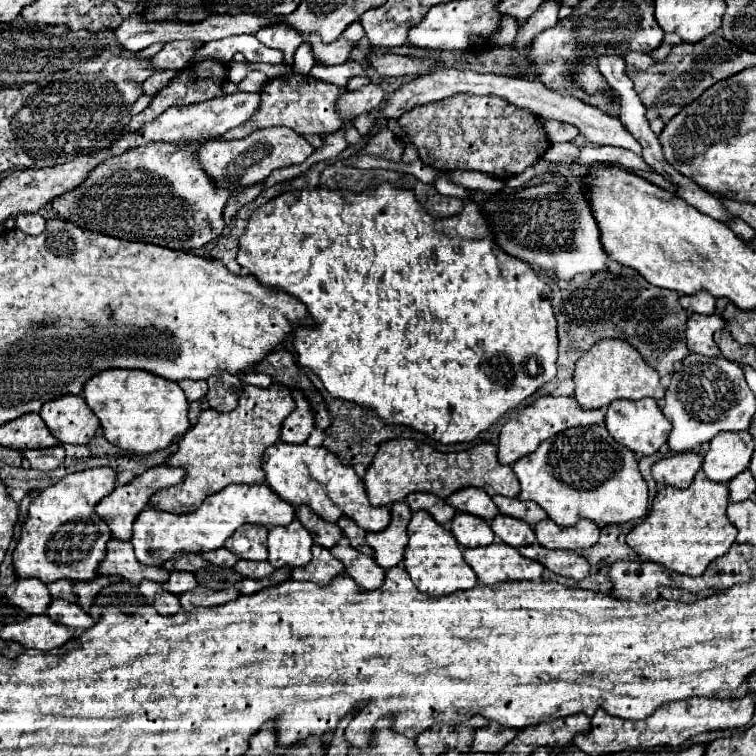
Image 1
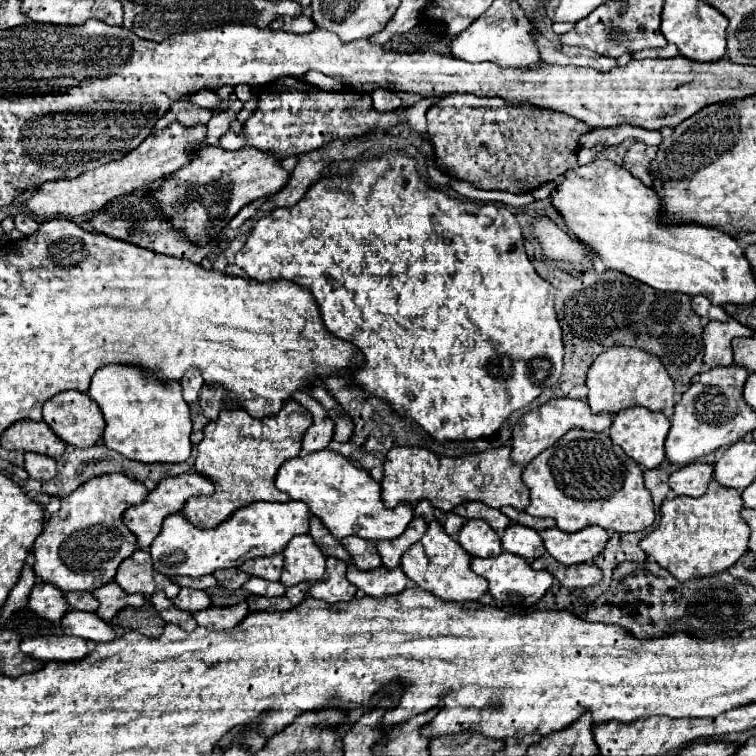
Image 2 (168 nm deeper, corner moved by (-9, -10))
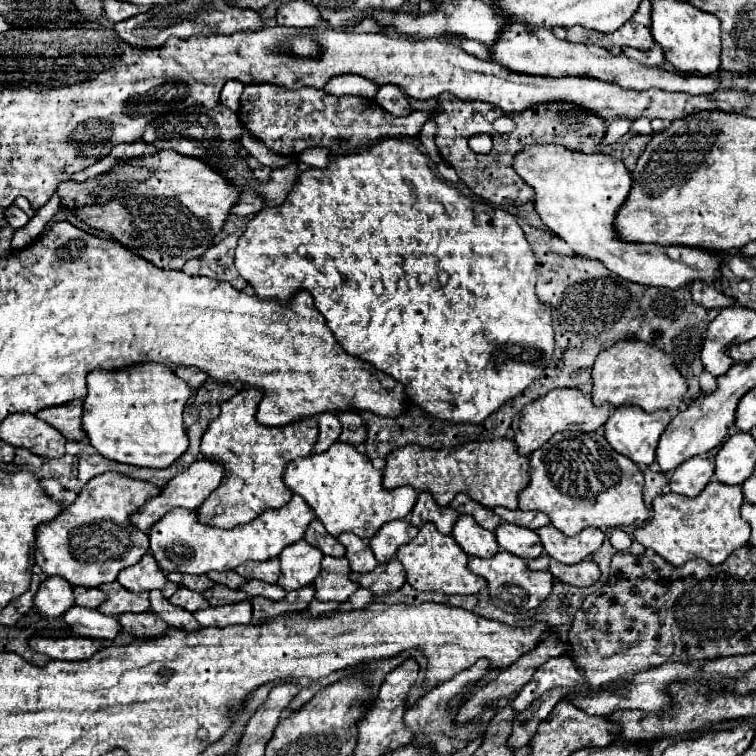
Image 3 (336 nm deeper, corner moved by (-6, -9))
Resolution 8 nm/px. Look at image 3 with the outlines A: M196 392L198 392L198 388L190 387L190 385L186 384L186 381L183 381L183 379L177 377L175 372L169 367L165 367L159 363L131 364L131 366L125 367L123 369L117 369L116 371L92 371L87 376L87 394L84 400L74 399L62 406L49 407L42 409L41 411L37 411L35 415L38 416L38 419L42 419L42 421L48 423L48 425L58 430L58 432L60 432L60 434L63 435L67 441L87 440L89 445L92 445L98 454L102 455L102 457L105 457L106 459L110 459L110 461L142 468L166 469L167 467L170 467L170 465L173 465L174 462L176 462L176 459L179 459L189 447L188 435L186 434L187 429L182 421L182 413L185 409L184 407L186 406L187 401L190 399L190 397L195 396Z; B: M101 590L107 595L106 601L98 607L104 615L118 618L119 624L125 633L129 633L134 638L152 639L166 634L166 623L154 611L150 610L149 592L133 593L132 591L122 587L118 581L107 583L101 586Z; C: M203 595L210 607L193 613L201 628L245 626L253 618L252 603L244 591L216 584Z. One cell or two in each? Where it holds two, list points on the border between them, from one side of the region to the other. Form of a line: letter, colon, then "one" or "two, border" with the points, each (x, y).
A: two, border (83, 400), (81, 429), (87, 439)
B: two, border (149, 610), (144, 612), (122, 612), (117, 617)
C: two, border (248, 600), (229, 604), (210, 606)

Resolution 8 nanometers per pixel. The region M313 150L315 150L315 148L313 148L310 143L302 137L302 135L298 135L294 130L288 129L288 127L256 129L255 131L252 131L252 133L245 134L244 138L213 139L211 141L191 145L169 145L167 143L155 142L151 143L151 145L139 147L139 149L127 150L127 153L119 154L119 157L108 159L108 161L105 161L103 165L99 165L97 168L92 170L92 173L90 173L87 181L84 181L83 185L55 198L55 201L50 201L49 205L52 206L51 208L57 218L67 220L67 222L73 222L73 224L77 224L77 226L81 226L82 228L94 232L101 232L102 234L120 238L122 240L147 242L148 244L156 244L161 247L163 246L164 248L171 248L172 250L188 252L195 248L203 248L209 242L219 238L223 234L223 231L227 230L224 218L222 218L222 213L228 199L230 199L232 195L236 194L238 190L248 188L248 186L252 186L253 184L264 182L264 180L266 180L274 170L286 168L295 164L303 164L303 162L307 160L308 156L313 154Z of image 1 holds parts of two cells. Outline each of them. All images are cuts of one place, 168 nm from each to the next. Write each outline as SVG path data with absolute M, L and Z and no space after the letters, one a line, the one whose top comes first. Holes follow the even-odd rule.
M270 127L256 129L239 139L213 139L199 143L195 152L201 169L217 188L226 190L248 188L264 182L270 173L279 168L303 164L313 154L313 148L302 135L288 127Z
M155 142L139 149L127 150L127 153L112 157L97 166L83 185L55 198L49 205L57 218L122 240L147 242L183 252L203 248L227 230L222 213L228 199L237 190L217 188L209 181L195 156L197 147L198 144L169 145Z

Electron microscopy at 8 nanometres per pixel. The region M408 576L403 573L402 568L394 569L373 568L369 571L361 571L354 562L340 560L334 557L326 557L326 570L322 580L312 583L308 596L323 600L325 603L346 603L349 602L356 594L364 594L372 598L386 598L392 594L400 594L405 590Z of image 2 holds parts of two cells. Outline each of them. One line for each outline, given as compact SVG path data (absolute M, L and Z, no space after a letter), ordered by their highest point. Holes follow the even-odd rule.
M326 557L326 570L322 580L312 583L308 596L323 600L325 603L349 602L359 591L347 581L348 562L334 557Z
M348 561L346 578L357 587L359 593L372 598L400 594L405 590L408 581L408 576L400 567L387 569L382 565L369 571L361 571L352 561Z

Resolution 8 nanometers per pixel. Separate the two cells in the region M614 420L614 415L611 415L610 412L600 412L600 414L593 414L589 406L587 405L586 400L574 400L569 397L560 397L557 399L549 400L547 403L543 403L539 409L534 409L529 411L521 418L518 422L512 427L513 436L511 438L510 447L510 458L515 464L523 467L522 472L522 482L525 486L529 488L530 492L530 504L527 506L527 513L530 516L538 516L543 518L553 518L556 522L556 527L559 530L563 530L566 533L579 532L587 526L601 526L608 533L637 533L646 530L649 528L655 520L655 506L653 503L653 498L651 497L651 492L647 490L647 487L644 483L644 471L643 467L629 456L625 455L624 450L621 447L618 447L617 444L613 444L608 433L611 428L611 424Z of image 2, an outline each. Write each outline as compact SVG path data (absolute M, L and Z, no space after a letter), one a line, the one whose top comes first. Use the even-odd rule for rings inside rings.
M560 397L543 403L539 409L529 411L512 427L513 436L511 438L510 458L515 464L525 467L535 460L541 452L553 446L557 440L565 436L567 432L574 429L590 430L592 432L609 433L614 415L610 412L600 412L593 414L586 400L574 400L569 397Z
M570 430L553 446L536 456L533 462L523 467L522 482L530 492L527 513L530 516L553 518L556 527L566 533L579 532L593 525L601 526L610 534L637 533L649 528L656 517L651 492L647 490L644 483L643 467L625 455L621 447L613 444L608 433Z

